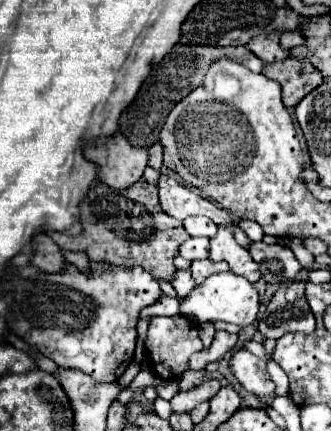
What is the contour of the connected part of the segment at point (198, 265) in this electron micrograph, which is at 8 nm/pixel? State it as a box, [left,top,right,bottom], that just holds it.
[192,259,228,283]

